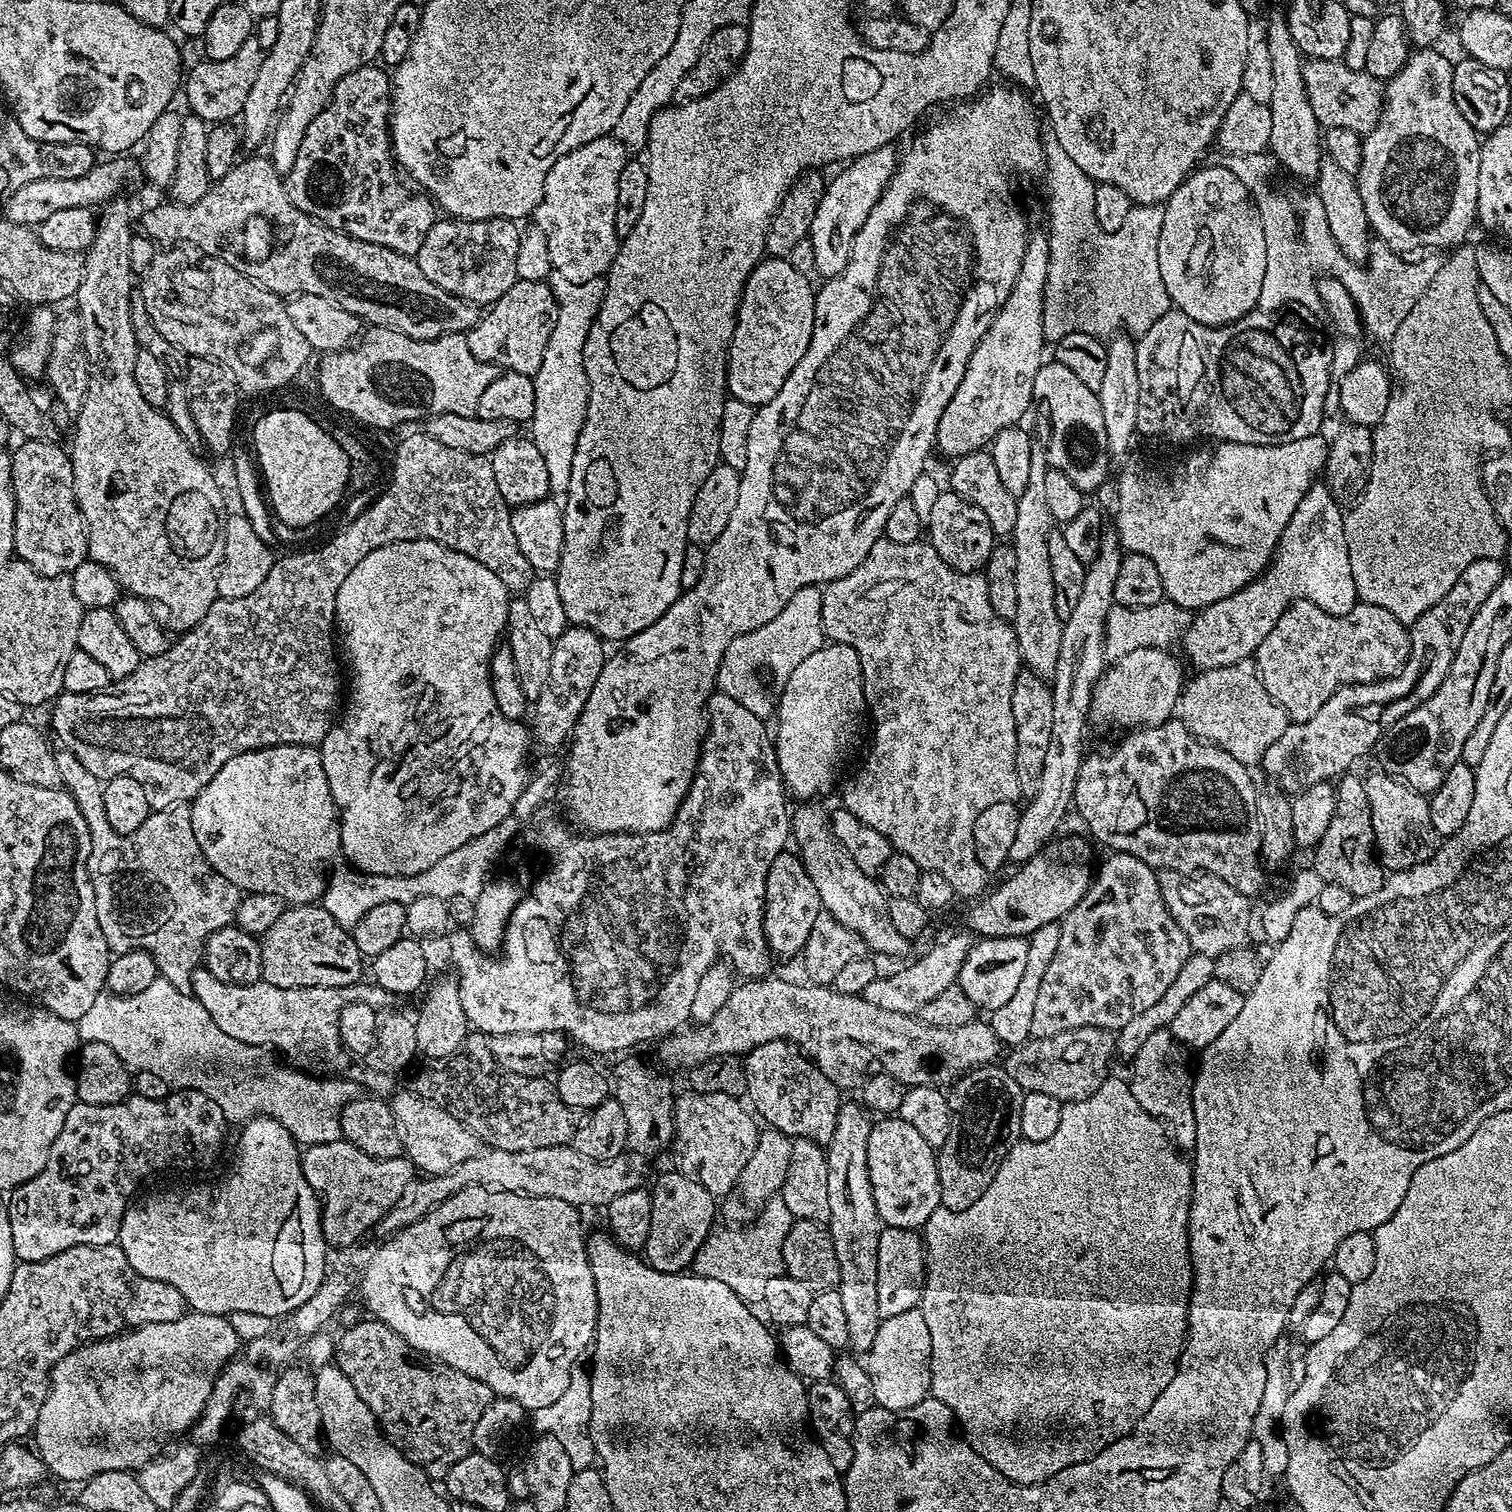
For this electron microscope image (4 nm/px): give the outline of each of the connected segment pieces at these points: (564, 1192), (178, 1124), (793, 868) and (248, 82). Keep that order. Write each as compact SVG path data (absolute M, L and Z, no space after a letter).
M566 1144L539 1148L538 1150L514 1150L513 1152L488 1148L477 1152L474 1158L468 1158L466 1162L454 1166L454 1170L450 1170L446 1174L424 1176L417 1179L409 1188L404 1199L399 1200L380 1220L378 1228L379 1231L384 1231L384 1234L399 1232L401 1228L418 1222L428 1212L434 1211L439 1204L446 1202L446 1198L450 1198L467 1188L490 1188L498 1192L518 1192L522 1196L558 1198L562 1202L572 1204L577 1210L585 1210L584 1208L603 1209L610 1202L614 1202L614 1198L618 1198L618 1194L626 1194L630 1190L641 1187L640 1172L628 1159L627 1155L619 1156L613 1160L586 1158L586 1154L578 1154L576 1148Z
M193 1088L169 1091L164 1100L130 1095L122 1102L110 1106L90 1106L79 1102L73 1104L50 1154L46 1166L24 1184L11 1189L7 1197L10 1218L10 1238L14 1238L14 1254L21 1264L42 1262L70 1250L74 1246L106 1246L120 1239L120 1227L124 1211L130 1206L136 1187L144 1176L164 1172L167 1168L196 1168L212 1160L224 1144L224 1131L230 1121L222 1114L222 1106L206 1094Z
M785 850L770 862L770 870L766 874L766 894L764 895L764 933L768 943L768 951L773 957L796 956L803 953L806 938L810 938L810 930L814 926L814 918L822 911L818 889L814 886L810 874L806 874L806 866L800 861L795 851Z
M253 34L246 38L246 43L232 57L221 60L204 58L201 64L194 65L189 72L187 69L182 80L182 96L184 92L188 99L187 111L202 118L209 126L235 121L243 113L246 97L254 86L254 78L258 78L258 70L262 70L265 51L265 48L258 46L258 38Z

